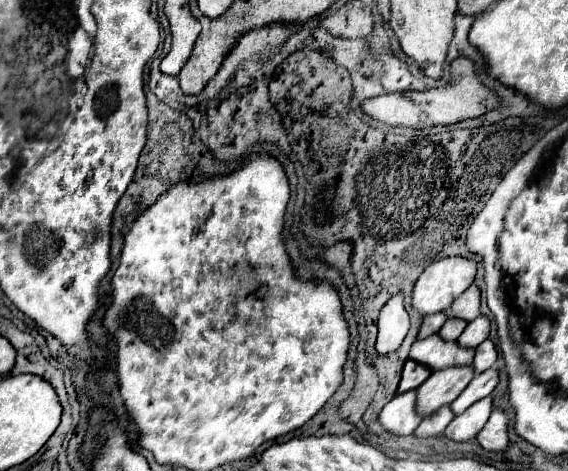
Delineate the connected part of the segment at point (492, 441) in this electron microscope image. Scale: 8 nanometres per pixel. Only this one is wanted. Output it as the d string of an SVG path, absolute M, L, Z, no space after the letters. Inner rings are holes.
M495 408L483 426L483 430L477 434L477 442L493 452L503 452L509 444L507 438L507 414L499 408Z

